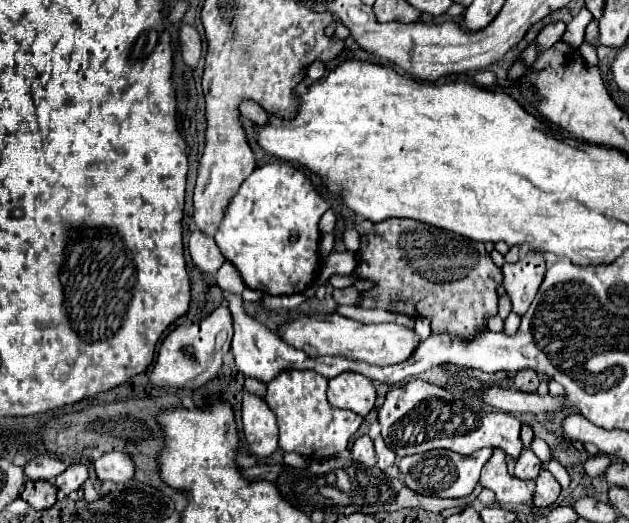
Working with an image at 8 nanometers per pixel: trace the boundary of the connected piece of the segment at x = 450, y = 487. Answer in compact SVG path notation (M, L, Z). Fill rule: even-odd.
M481 448L469 456L457 454L451 450L429 450L423 454L405 456L399 462L399 472L401 472L399 480L405 482L411 490L427 496L439 496L439 498L469 496L475 490L481 468L489 460L489 456L491 456L491 448Z

